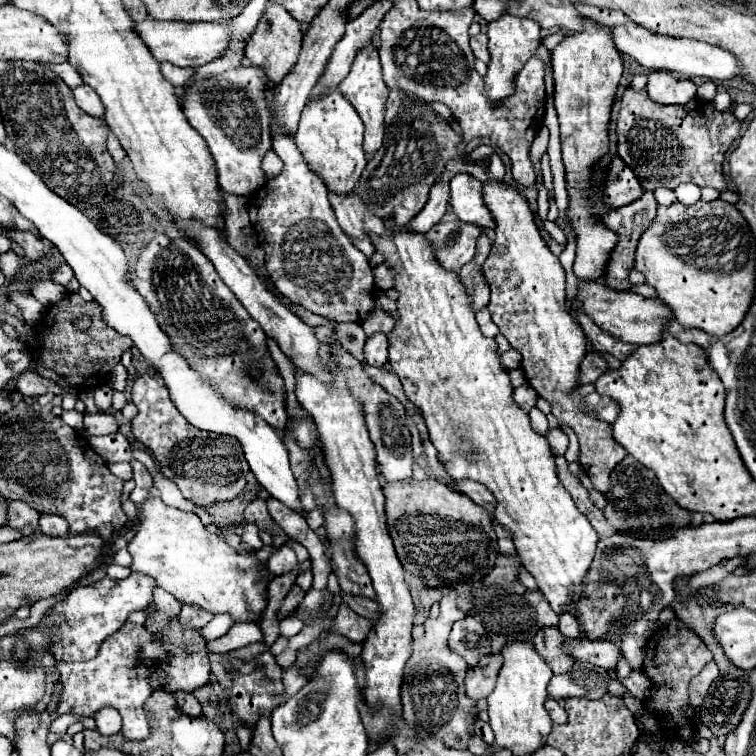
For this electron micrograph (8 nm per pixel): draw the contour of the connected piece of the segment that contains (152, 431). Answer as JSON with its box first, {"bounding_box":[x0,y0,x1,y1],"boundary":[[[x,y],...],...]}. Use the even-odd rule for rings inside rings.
{"bounding_box":[131,373,249,507],"boundary":[[[149,373],[135,379],[131,401],[139,409],[137,417],[131,419],[131,433],[147,447],[147,451],[153,453],[161,475],[171,479],[181,489],[185,499],[207,507],[217,501],[229,501],[245,489],[249,465],[241,443],[235,437],[195,429],[173,405],[169,389]]]}

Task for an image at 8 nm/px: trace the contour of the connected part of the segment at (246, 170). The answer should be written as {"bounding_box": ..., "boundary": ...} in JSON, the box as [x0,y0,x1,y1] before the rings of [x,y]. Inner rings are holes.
{"bounding_box":[183,65,271,196],"boundary":[[[241,65],[229,69],[211,81],[199,81],[187,97],[183,97],[183,113],[189,125],[207,141],[217,165],[217,181],[221,191],[237,196],[251,195],[267,183],[261,161],[271,151],[269,113],[263,105],[263,81],[269,81],[259,67]]]}

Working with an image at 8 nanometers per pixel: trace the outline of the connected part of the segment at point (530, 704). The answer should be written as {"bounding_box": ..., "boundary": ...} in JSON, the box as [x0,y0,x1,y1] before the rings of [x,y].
{"bounding_box":[487,641,553,755],"boundary":[[[509,641],[501,647],[499,655],[503,657],[501,671],[497,675],[497,685],[487,697],[489,705],[489,723],[495,733],[495,747],[511,749],[513,755],[533,753],[539,745],[545,743],[547,733],[551,731],[551,717],[545,711],[543,703],[547,699],[547,685],[553,677],[549,665],[539,655],[539,651],[527,641]]]}

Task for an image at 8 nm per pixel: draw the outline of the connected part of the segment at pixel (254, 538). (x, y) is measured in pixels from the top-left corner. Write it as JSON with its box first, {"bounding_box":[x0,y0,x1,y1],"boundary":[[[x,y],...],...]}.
{"bounding_box":[241,521,263,547],"boundary":[[[243,521],[241,527],[243,527],[241,539],[243,539],[247,545],[251,545],[251,547],[263,547],[263,543],[261,543],[261,539],[259,539],[259,529],[257,529],[255,523]]]}

